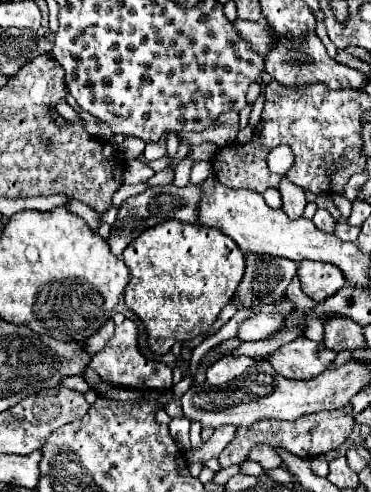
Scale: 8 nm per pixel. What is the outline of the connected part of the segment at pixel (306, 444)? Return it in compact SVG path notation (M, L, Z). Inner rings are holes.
M346 406L346 408L338 408L330 412L326 410L326 412L316 412L316 414L304 414L294 422L264 420L250 428L238 428L238 438L234 438L234 442L230 442L230 446L226 446L226 450L222 450L220 454L220 470L232 464L242 464L248 458L248 452L258 444L268 444L272 448L284 448L298 458L316 458L344 444L352 432L352 426L354 426L352 406Z

